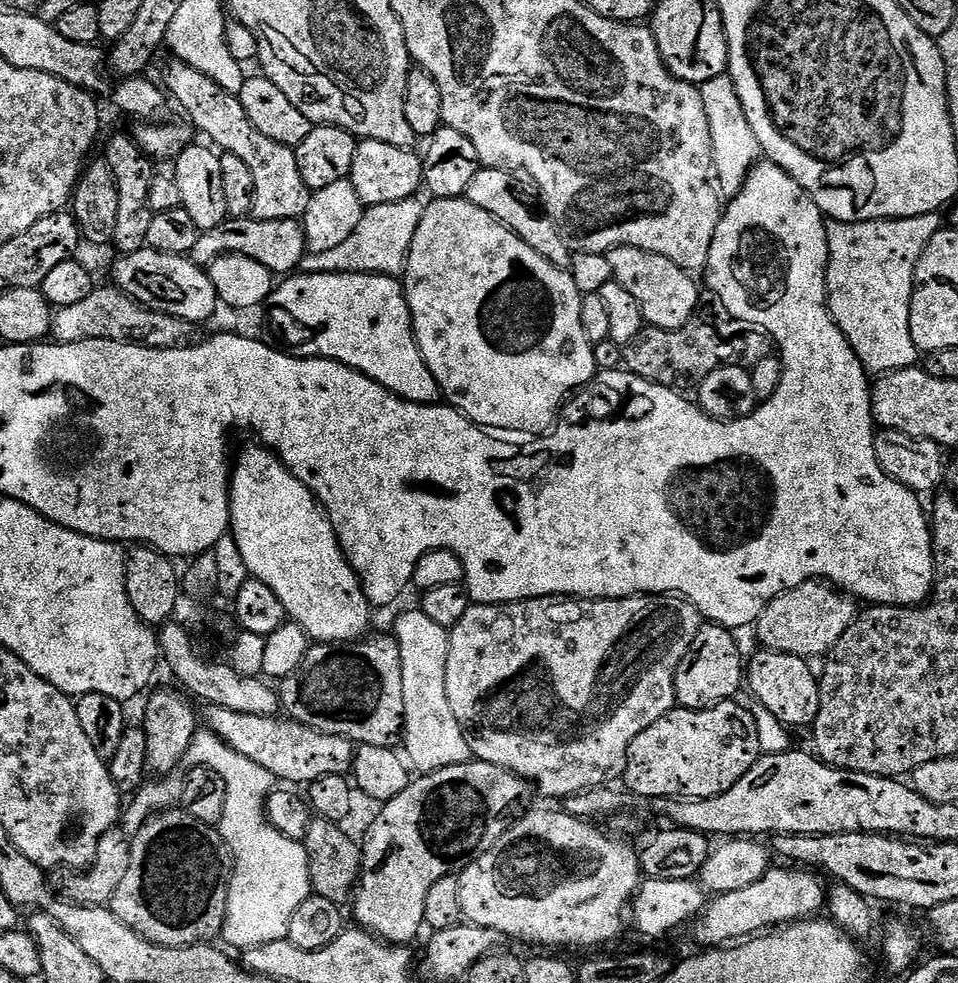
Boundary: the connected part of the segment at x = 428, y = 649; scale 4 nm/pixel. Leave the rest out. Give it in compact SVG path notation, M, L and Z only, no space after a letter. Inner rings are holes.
M423 609L402 613L392 634L399 642L402 658L405 755L419 773L437 772L446 766L465 764L473 757L471 741L461 727L446 696L446 661L449 657L449 631L431 621Z

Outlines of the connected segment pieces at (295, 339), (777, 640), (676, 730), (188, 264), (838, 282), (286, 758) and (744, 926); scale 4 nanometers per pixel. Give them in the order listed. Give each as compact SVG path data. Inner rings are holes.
M303 272L281 279L266 301L272 332L289 353L301 358L337 360L358 370L403 400L415 404L435 404L441 399L440 387L426 366L416 336L412 332L412 315L404 296L404 285L397 277L361 272Z
M819 579L807 580L789 592L781 592L764 608L754 631L760 635L765 649L785 652L791 656L827 657L828 651L846 634L846 630L856 621L858 604L853 597L837 590Z
M735 699L723 700L712 708L702 710L677 706L662 718L658 718L654 726L646 726L646 730L642 730L642 734L638 734L634 742L630 742L628 765L622 777L627 791L637 798L684 797L701 800L730 790L730 786L743 778L762 755L756 717L736 703Z
M147 246L119 257L112 276L115 287L147 308L182 318L189 322L208 320L218 309L218 297L207 271L188 256L162 254Z
M940 212L901 220L867 220L861 224L833 220L828 224L827 305L865 372L887 374L917 367L918 349L910 334L912 283L920 255L940 231Z
M213 704L207 705L203 710L205 712L202 712L202 720L203 723L204 720L208 723L205 724L207 731L213 732L219 740L226 741L238 754L250 758L250 762L258 762L258 766L262 766L277 781L285 780L288 783L285 785L296 786L292 784L301 784L301 786L307 786L327 776L344 776L352 771L354 745L352 741L346 738L319 732L310 726L299 724L297 720L291 718L280 720L279 715L238 714L234 710L226 710L222 706L214 706Z
M779 866L773 867L754 886L742 890L719 893L707 901L706 907L691 925L692 936L704 950L731 945L757 934L785 924L794 924L798 920L811 920L816 912L825 907L826 888L820 885L821 877L808 870L787 872Z

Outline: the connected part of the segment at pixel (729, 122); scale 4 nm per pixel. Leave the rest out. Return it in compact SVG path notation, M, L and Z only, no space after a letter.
M725 74L714 78L699 85L699 90L702 94L702 102L706 105L706 116L710 118L710 136L714 142L718 188L725 197L731 198L738 195L748 173L761 159L760 143L758 138L754 138L754 130L750 130L750 122L746 120L746 110L742 110L742 102L738 98L738 90L731 76Z

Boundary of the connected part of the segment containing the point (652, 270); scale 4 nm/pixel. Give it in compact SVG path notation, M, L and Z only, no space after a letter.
M622 246L610 249L606 255L610 262L612 279L630 290L634 302L638 302L642 310L645 325L678 330L697 315L700 288L696 285L697 277L693 273L674 266L674 262L670 262L670 258L662 258L662 254L654 254L641 248Z

